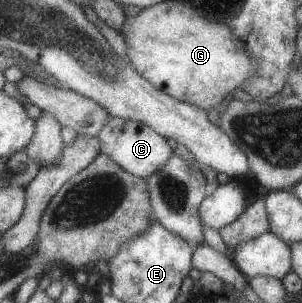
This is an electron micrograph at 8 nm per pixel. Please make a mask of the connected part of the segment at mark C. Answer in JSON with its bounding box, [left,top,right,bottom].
[102,117,175,178]

